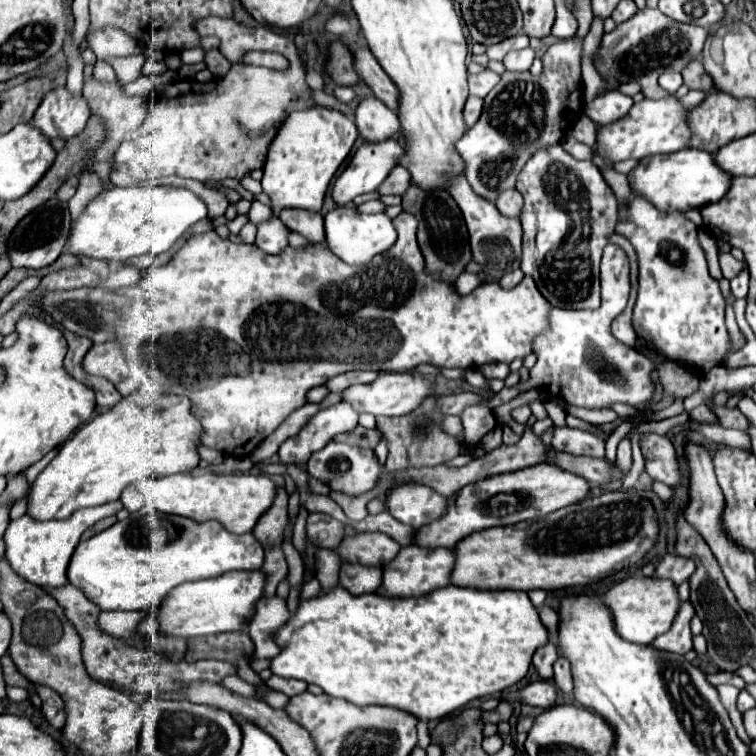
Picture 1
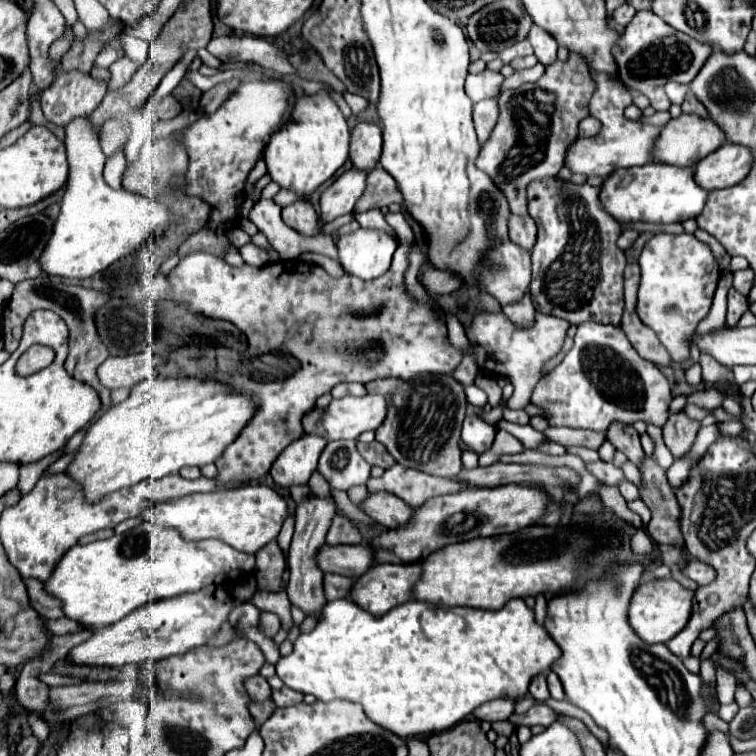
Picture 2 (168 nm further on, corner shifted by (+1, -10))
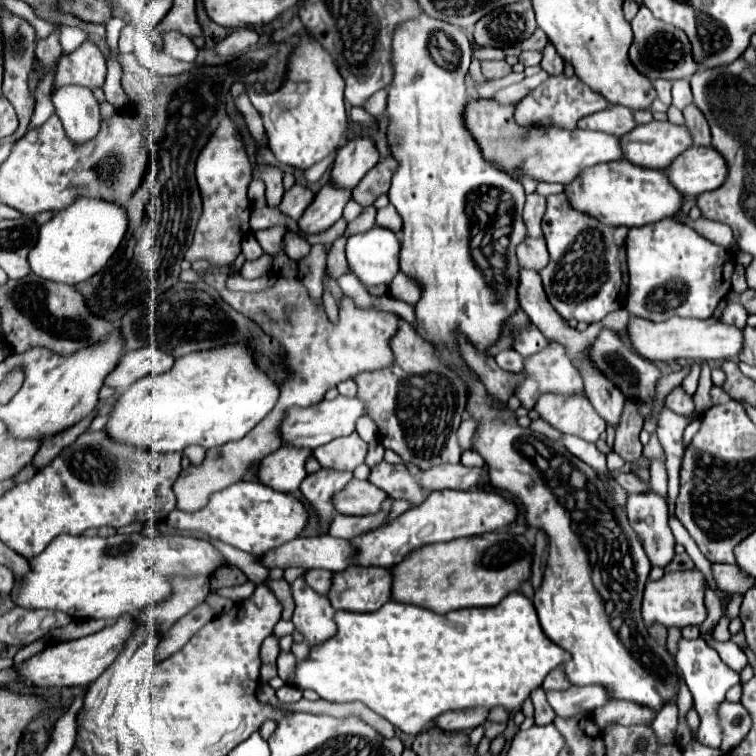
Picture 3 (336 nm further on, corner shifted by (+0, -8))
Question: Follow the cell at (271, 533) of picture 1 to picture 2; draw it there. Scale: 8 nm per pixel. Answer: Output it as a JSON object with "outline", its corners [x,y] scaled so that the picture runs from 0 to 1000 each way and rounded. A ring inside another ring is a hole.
{"outline":[[[368,714],[354,717],[352,725],[339,730],[339,765],[349,780],[365,783],[376,778],[376,772],[370,770],[376,751],[378,751],[378,741],[376,741],[376,730],[368,722]]]}

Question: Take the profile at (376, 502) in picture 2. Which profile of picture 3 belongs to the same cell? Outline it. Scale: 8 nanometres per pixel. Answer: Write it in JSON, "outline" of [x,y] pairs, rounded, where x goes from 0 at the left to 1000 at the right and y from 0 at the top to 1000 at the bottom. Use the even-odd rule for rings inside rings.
{"outline":[[[467,632],[446,656],[440,656],[443,677],[448,680],[470,680],[470,683],[485,683],[496,680],[504,672],[504,664],[512,659],[507,648],[488,640],[488,635],[472,635]]]}

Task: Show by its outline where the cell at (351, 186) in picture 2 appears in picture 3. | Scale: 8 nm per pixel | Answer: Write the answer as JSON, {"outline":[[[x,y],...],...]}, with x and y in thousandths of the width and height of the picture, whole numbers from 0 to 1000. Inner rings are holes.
{"outline":[[[430,243],[414,262],[414,270],[401,280],[398,294],[393,294],[396,304],[403,310],[422,310],[440,299],[464,262],[464,251],[443,249],[440,243]]]}

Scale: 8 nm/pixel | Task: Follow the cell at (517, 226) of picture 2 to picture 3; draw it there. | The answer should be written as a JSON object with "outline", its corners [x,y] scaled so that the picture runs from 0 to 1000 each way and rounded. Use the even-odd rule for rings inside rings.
{"outline":[[[697,312],[697,317],[684,328],[684,341],[689,354],[700,354],[708,360],[716,360],[716,354],[721,354],[721,349],[726,349],[726,336],[724,336],[724,325],[721,317],[710,317]]]}

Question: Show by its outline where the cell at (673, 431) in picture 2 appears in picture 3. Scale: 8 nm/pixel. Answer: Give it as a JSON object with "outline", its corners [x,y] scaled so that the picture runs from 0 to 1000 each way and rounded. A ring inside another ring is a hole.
{"outline":[[[893,511],[882,526],[880,526],[880,537],[888,540],[890,545],[896,548],[903,548],[903,550],[911,550],[919,540],[917,540],[917,526],[903,516],[903,511]]]}

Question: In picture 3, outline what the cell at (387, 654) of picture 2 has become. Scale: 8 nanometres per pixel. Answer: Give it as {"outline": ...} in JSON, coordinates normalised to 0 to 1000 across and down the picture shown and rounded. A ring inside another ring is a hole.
{"outline":[[[676,783],[663,799],[649,804],[599,807],[594,812],[575,812],[554,802],[515,796],[488,812],[446,810],[443,825],[448,828],[446,839],[414,857],[403,876],[393,878],[390,905],[401,913],[417,913],[435,929],[480,929],[538,971],[557,968],[560,960],[567,960],[591,939],[655,934],[665,934],[673,942],[687,939],[692,926],[716,907],[724,889],[753,873],[753,862],[718,839],[705,796],[689,783]]]}

